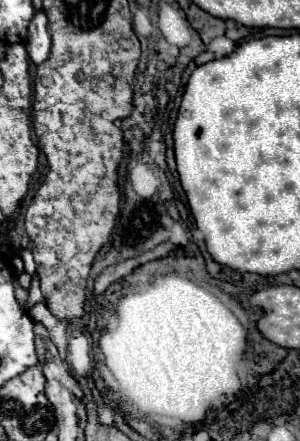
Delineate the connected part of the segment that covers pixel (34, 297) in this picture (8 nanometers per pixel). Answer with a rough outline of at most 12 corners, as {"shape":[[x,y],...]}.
{"shape":[[38,272],[31,276],[29,308],[44,300]]}

